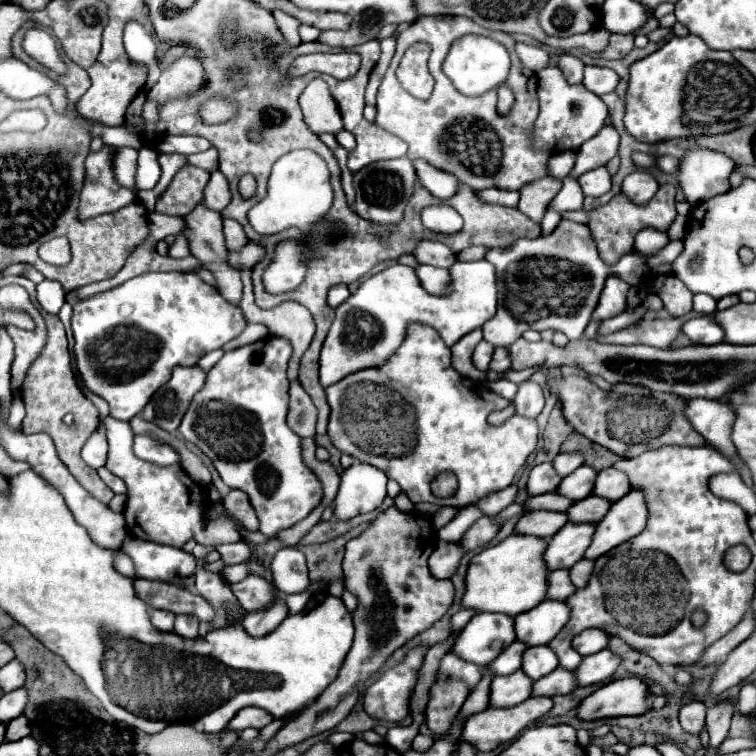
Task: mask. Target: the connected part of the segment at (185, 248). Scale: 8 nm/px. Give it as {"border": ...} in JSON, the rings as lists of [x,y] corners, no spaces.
{"border":[[[183,234],[175,236],[175,242],[169,248],[169,256],[171,258],[185,258],[185,256],[189,256],[189,242],[187,242],[187,238]]]}

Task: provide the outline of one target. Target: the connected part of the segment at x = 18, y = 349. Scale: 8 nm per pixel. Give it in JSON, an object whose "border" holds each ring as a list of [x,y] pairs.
{"border":[[[41,315],[33,331],[24,331],[13,325],[7,326],[6,330],[15,342],[15,360],[11,366],[11,390],[17,392],[33,360],[37,360],[37,356],[41,354],[41,348],[46,344],[47,328]]]}

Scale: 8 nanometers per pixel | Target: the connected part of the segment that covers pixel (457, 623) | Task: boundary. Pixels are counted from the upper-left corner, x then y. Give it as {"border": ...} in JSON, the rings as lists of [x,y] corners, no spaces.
{"border":[[[461,608],[457,614],[453,614],[453,618],[451,618],[451,632],[459,632],[459,630],[463,630],[465,624],[471,620],[473,614],[475,614],[473,610],[465,610],[465,608]]]}

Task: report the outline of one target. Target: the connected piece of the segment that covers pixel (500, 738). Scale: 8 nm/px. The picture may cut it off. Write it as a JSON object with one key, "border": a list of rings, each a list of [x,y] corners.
{"border":[[[539,696],[539,698],[529,698],[517,706],[511,706],[511,708],[487,708],[479,714],[473,714],[465,720],[465,728],[463,728],[463,734],[461,734],[461,740],[469,740],[471,744],[477,746],[477,750],[481,752],[489,752],[489,750],[495,750],[499,744],[505,744],[505,742],[511,742],[527,724],[531,724],[533,720],[541,718],[543,714],[547,714],[553,706],[553,700],[551,698],[545,698],[545,696]]]}

